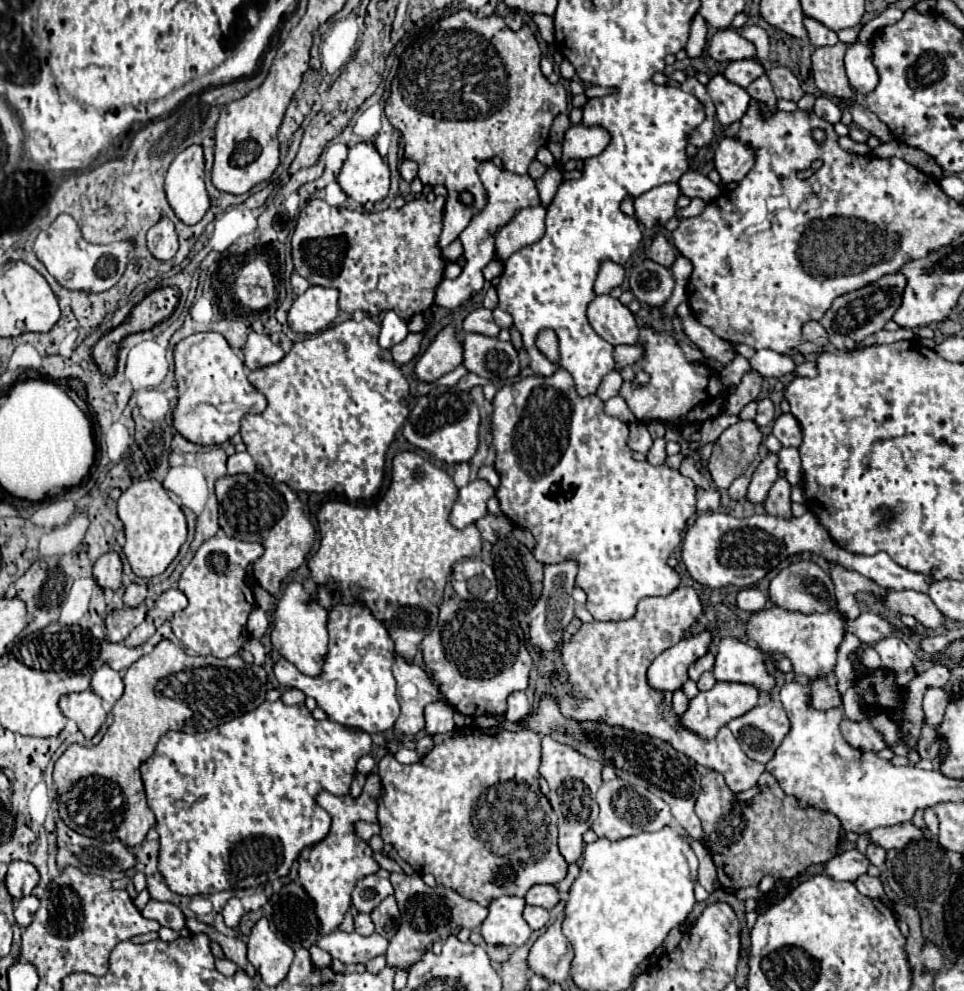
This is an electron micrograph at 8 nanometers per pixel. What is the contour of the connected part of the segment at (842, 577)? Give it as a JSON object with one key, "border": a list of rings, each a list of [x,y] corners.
{"border":[[[828,563],[828,565],[830,565],[830,577],[836,585],[838,607],[848,619],[858,617],[858,603],[856,603],[856,597],[854,597],[858,591],[870,591],[876,597],[886,593],[872,579],[866,579],[864,575],[858,575],[858,571],[846,571],[846,567],[842,567],[840,563]]]}

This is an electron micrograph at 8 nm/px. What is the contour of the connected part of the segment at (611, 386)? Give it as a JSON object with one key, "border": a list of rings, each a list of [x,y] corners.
{"border":[[[610,371],[610,375],[606,375],[606,379],[602,379],[596,395],[602,399],[602,401],[608,401],[610,397],[618,395],[620,391],[620,385],[622,385],[622,377],[618,371]]]}

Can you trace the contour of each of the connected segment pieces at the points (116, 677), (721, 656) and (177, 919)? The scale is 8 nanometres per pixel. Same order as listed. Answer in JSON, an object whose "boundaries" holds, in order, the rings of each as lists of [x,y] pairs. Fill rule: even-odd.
{"boundaries":[[[[102,665],[98,671],[94,671],[90,679],[90,689],[108,705],[114,705],[122,693],[124,693],[124,683],[118,671],[110,669],[108,665]]],[[[724,637],[718,645],[714,677],[718,681],[734,681],[754,685],[760,695],[770,695],[776,679],[768,673],[766,657],[758,647],[752,647],[736,637]]],[[[150,899],[146,903],[146,907],[142,909],[142,915],[146,919],[156,919],[162,927],[170,927],[174,931],[180,931],[180,929],[186,927],[186,917],[174,903],[164,903],[164,901]]]]}

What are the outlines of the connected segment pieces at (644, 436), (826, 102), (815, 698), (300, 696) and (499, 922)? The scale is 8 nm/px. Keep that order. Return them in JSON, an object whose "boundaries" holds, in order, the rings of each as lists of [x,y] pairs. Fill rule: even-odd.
{"boundaries":[[[[636,420],[636,423],[630,425],[630,437],[628,437],[628,445],[632,451],[640,451],[640,453],[648,453],[652,447],[652,437],[648,433],[647,426]],[[634,425],[638,425],[634,429]]],[[[818,97],[816,99],[816,105],[814,105],[814,113],[822,119],[826,119],[828,123],[838,123],[840,117],[842,117],[842,111],[840,111],[840,105],[828,97]]],[[[830,671],[830,675],[820,675],[812,681],[812,705],[818,711],[828,711],[840,705],[840,691],[838,691],[838,679],[836,673]]],[[[286,689],[282,693],[282,701],[286,705],[298,705],[298,703],[304,703],[304,699],[306,699],[306,695],[302,691],[298,691],[298,689]]],[[[500,897],[500,899],[492,901],[488,907],[490,915],[486,917],[486,921],[480,927],[480,933],[484,935],[486,943],[490,943],[490,945],[514,945],[514,947],[524,945],[532,933],[530,925],[522,917],[524,905],[526,905],[526,901],[522,897]]]]}

